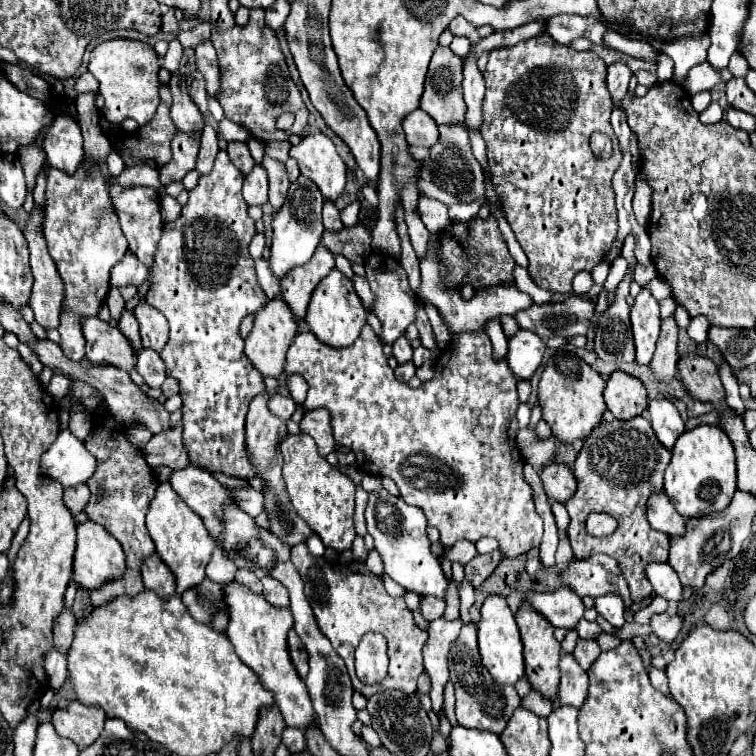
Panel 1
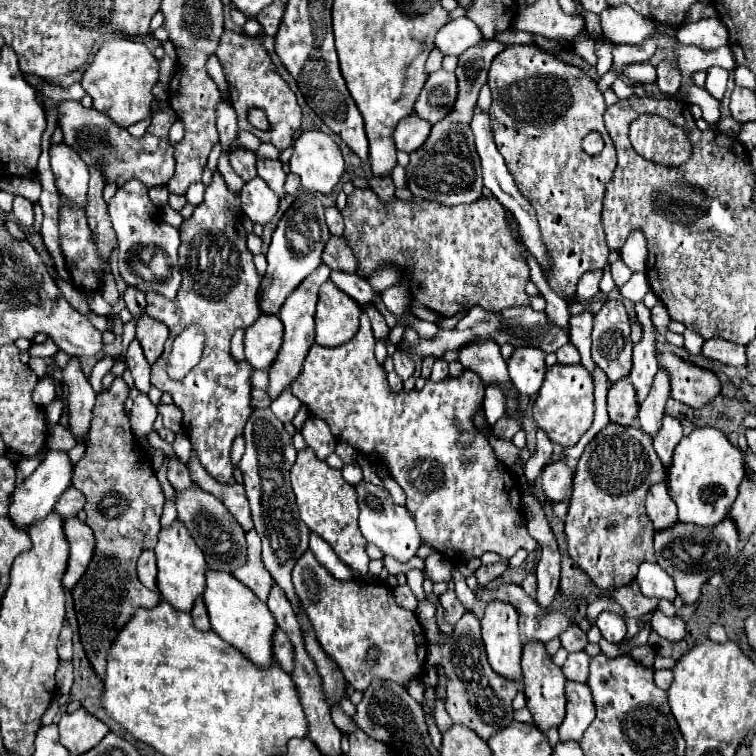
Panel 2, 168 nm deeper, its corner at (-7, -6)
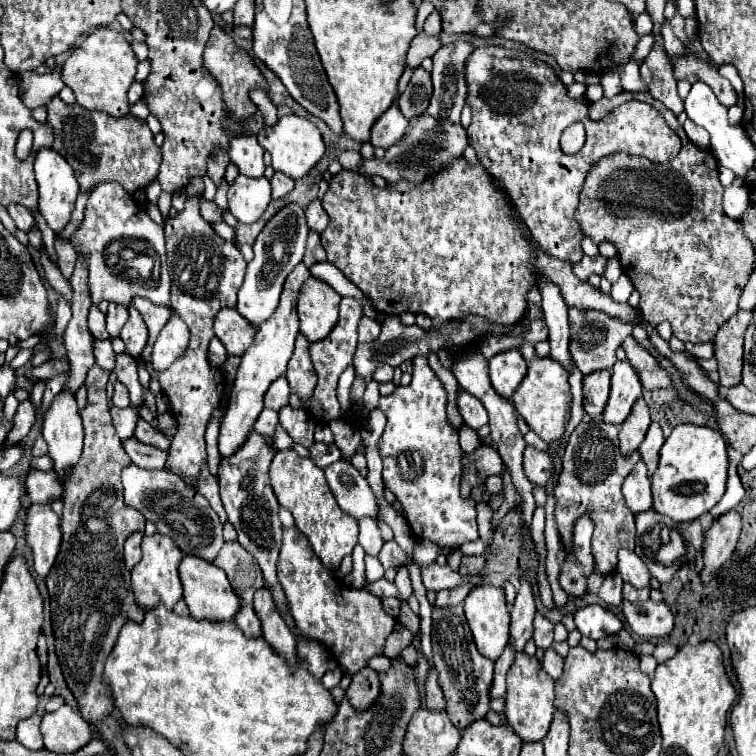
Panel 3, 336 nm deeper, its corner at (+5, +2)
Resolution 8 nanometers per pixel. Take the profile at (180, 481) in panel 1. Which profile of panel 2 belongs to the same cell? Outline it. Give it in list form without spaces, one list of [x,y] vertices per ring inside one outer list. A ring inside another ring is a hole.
[[[172,462],[170,464],[170,470],[168,470],[168,480],[170,484],[176,488],[176,490],[186,490],[186,488],[194,488],[196,482],[192,480],[188,468],[184,464],[178,464],[178,462]]]

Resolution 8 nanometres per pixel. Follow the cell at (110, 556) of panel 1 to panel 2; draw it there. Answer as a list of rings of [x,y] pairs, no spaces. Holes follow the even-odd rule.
[[[76,516],[64,520],[64,532],[70,542],[70,560],[68,560],[68,572],[64,574],[64,588],[74,590],[74,586],[86,574],[90,560],[94,558],[96,538],[92,534],[92,528],[80,522]]]

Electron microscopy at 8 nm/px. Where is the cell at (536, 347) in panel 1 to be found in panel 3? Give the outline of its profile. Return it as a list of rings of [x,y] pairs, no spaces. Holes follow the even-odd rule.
[[[518,350],[500,352],[490,358],[490,382],[492,388],[504,396],[506,400],[512,398],[514,390],[526,376],[526,362]]]

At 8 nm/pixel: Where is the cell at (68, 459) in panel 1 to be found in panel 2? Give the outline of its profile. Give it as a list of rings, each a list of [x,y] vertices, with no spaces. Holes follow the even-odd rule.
[[[50,450],[44,456],[44,460],[40,462],[40,466],[34,470],[34,474],[30,478],[26,478],[22,484],[16,486],[16,492],[12,496],[12,504],[10,504],[8,516],[12,518],[12,522],[18,528],[26,530],[32,522],[44,518],[54,508],[58,498],[72,486],[72,478],[74,478],[74,464],[70,462],[68,452]]]

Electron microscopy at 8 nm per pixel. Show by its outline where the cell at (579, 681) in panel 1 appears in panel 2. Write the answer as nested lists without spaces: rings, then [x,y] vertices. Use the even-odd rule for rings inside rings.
[[[566,682],[566,718],[560,724],[560,740],[580,740],[596,716],[592,690],[586,682]]]

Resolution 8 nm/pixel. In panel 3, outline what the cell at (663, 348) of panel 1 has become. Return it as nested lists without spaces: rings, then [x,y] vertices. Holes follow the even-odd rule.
[[[640,398],[634,404],[630,416],[620,426],[618,440],[620,440],[620,454],[622,456],[630,456],[634,450],[638,450],[638,446],[642,444],[642,440],[646,436],[648,426],[650,426],[650,412],[648,412],[644,398]]]

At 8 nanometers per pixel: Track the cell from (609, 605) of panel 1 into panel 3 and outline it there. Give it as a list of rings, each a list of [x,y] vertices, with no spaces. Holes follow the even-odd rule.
[[[586,606],[578,610],[574,614],[574,622],[576,622],[576,630],[592,640],[618,634],[624,626],[610,610],[602,606]]]

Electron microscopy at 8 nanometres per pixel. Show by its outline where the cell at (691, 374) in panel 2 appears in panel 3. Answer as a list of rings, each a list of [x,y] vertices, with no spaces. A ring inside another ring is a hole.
[[[628,336],[620,346],[624,348],[630,366],[638,372],[642,388],[646,388],[646,390],[658,390],[658,388],[670,386],[670,380],[668,380],[666,372],[658,366],[656,358],[650,356],[648,350],[644,350],[632,336]]]

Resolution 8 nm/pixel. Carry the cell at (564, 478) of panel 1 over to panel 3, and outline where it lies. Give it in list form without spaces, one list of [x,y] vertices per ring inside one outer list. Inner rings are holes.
[[[526,446],[526,450],[524,450],[524,472],[526,472],[526,478],[532,484],[544,486],[548,482],[548,478],[552,476],[550,454],[542,452],[542,450],[536,450],[532,446]]]

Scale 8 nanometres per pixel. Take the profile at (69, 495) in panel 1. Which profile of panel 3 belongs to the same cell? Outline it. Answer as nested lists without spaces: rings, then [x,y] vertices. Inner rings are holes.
[[[30,470],[24,480],[26,480],[26,494],[30,502],[50,504],[52,500],[62,498],[62,484],[60,480],[56,480],[54,472]]]

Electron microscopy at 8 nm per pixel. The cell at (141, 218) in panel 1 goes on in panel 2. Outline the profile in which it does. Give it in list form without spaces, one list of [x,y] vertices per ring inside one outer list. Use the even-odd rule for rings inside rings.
[[[128,180],[124,186],[118,188],[116,196],[110,200],[108,204],[110,210],[110,220],[112,220],[112,228],[116,232],[118,238],[118,262],[120,262],[120,276],[124,278],[126,284],[132,284],[136,288],[142,288],[142,292],[148,290],[156,290],[162,296],[174,300],[176,292],[180,288],[180,270],[178,270],[178,246],[180,246],[180,236],[178,230],[172,228],[170,224],[164,222],[162,212],[158,206],[152,204],[152,200],[148,198],[148,188],[144,184],[140,184],[140,180]],[[156,252],[164,252],[168,264],[170,264],[170,274],[166,280],[144,280],[142,276],[132,272],[132,264],[134,262],[148,262],[150,256],[154,256]]]

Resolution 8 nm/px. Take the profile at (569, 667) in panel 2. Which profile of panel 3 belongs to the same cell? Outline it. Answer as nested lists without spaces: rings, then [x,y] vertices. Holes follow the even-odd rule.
[[[548,648],[548,650],[544,652],[542,670],[544,670],[550,678],[558,680],[558,678],[562,676],[562,666],[564,666],[564,662],[562,662],[562,660],[564,660],[564,658],[562,658],[562,656],[558,656],[558,654],[554,652],[554,648]]]

